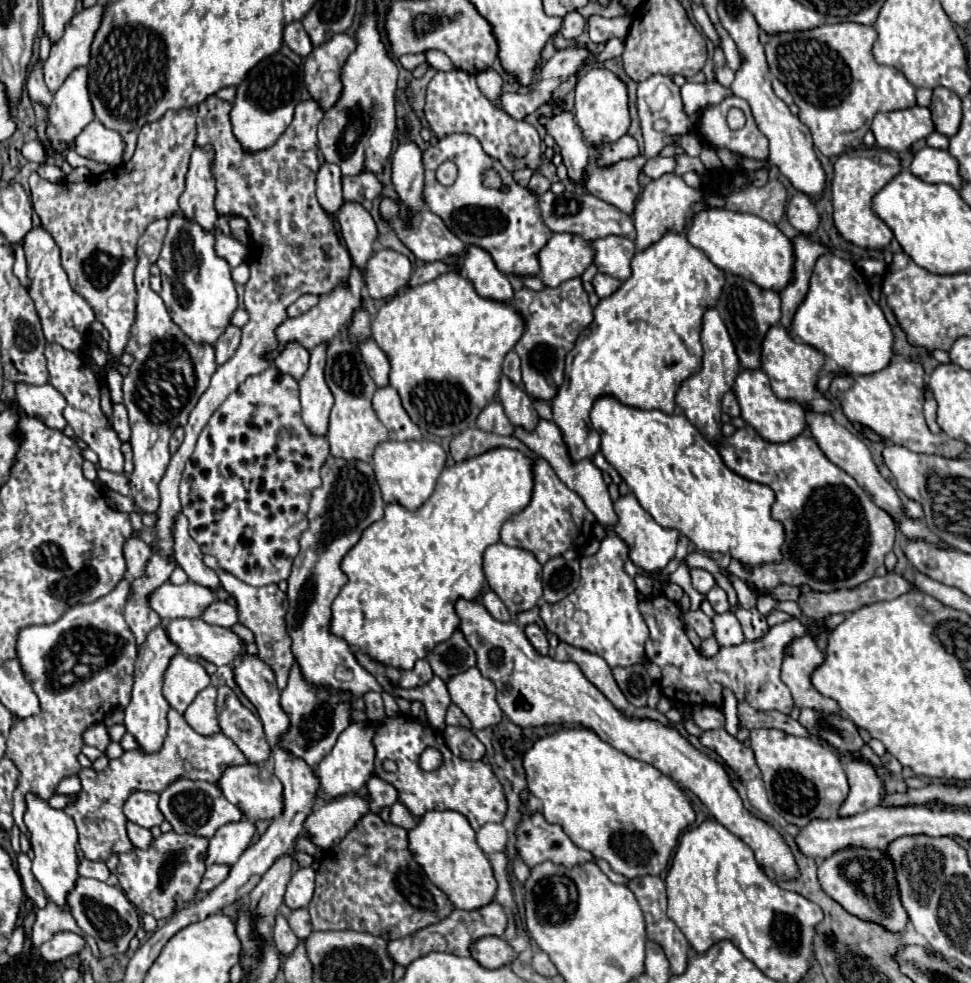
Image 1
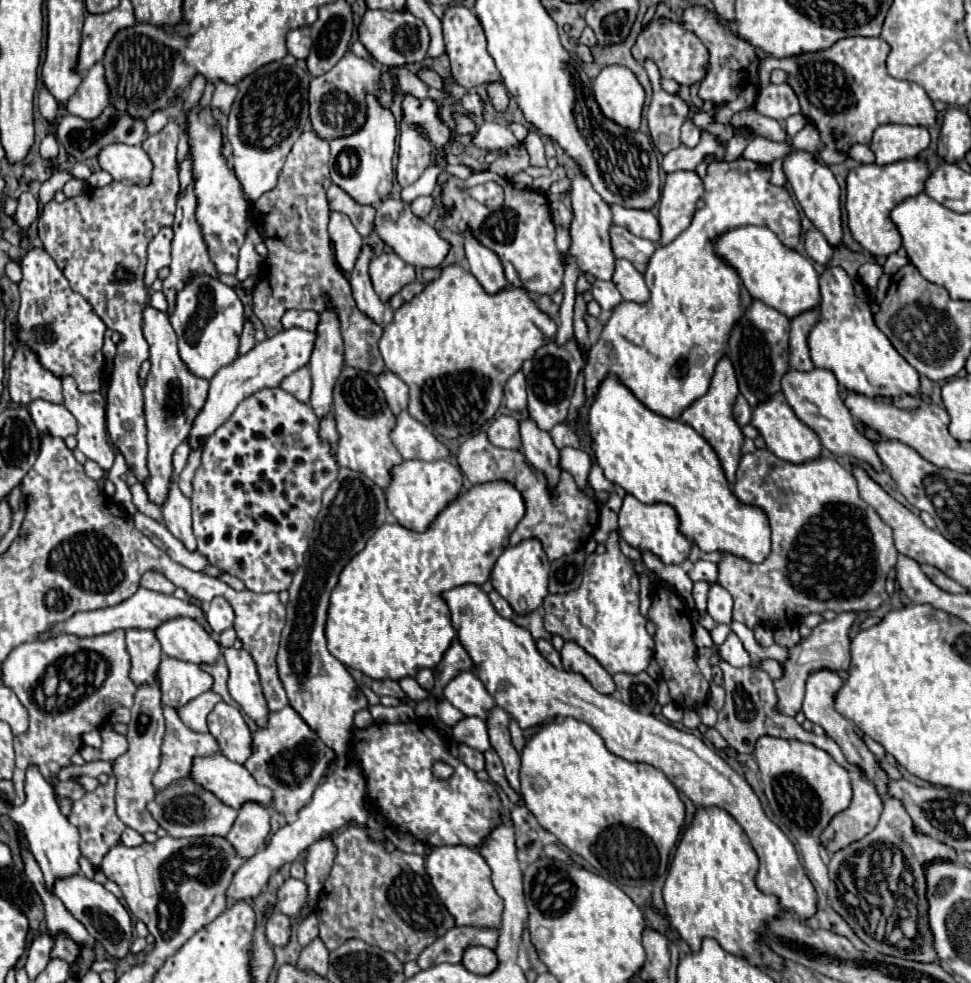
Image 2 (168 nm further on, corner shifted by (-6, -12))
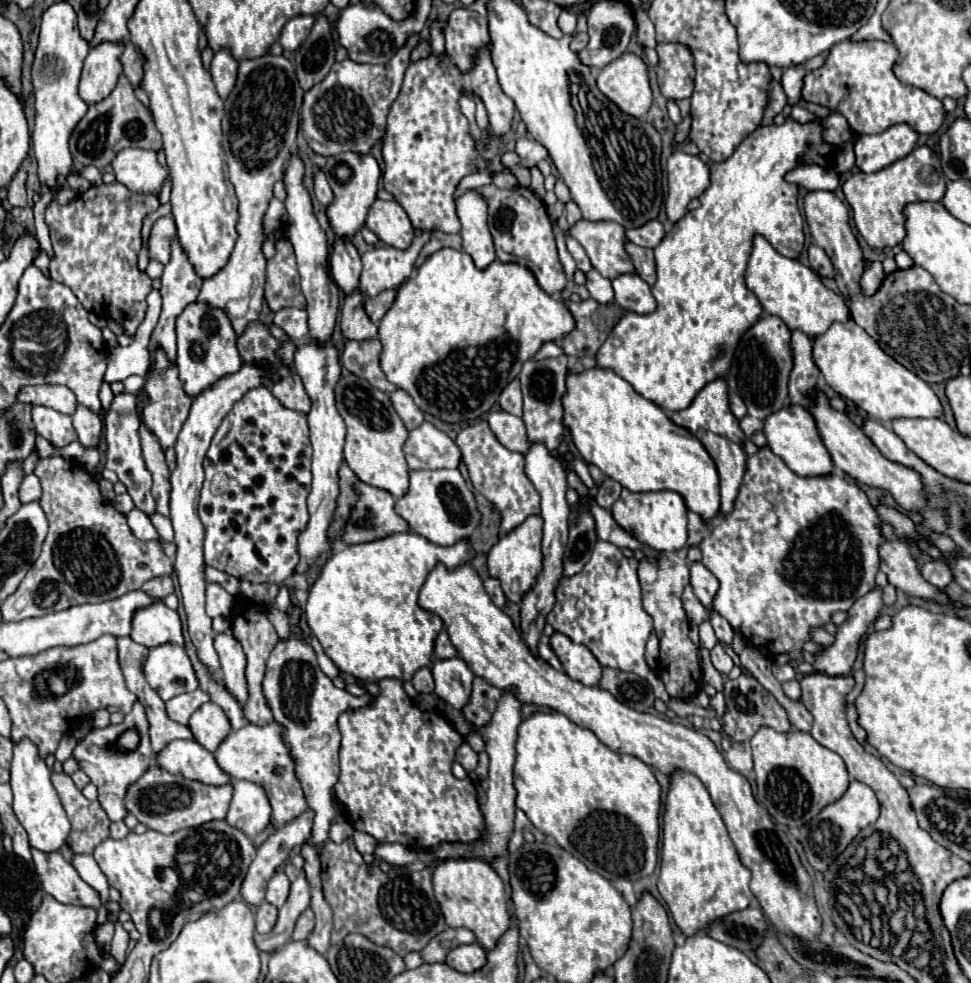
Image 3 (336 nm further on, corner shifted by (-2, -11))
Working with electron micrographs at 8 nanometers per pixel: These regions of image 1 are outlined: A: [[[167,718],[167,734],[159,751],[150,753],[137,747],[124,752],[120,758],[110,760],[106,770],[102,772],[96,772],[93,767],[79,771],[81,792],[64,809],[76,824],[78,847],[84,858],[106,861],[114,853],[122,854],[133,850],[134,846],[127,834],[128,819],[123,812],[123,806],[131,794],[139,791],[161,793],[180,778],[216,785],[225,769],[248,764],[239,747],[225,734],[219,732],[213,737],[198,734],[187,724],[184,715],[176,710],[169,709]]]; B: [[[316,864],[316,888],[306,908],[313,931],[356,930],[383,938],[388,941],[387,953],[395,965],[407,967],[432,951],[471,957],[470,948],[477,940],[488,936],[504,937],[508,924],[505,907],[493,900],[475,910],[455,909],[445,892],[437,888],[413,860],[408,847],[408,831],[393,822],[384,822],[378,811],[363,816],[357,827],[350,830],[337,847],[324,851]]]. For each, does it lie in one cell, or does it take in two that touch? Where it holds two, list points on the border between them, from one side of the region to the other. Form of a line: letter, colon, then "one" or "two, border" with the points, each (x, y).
A: one
B: two, border (454, 909), (434, 923), (421, 927), (403, 937), (388, 941)

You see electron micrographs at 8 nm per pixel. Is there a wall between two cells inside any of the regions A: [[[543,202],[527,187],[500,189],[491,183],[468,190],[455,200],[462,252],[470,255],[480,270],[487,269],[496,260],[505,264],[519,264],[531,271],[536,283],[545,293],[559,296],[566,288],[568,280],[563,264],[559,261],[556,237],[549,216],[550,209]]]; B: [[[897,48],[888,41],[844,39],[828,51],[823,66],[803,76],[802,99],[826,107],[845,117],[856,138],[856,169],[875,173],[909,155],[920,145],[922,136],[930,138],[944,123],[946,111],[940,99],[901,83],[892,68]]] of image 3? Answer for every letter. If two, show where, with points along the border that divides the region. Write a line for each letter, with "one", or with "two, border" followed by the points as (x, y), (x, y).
A: two, border (475, 190), (486, 203), (487, 226), (498, 259)
B: two, border (858, 136), (866, 133), (880, 132), (897, 122), (908, 124), (921, 136)

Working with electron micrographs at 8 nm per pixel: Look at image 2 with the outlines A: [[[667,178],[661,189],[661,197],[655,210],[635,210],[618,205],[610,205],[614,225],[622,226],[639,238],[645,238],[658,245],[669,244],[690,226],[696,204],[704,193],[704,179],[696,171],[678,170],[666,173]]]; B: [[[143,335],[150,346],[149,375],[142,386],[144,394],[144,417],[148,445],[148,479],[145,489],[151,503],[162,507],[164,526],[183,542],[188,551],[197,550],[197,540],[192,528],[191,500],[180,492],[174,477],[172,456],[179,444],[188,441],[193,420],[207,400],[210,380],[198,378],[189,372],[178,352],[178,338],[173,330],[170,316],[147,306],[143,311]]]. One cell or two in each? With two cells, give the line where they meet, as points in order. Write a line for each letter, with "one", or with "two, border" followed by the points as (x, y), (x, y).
A: two, border (656, 211), (659, 224), (658, 243)
B: two, border (172, 475), (169, 478), (166, 498), (162, 502), (162, 506)

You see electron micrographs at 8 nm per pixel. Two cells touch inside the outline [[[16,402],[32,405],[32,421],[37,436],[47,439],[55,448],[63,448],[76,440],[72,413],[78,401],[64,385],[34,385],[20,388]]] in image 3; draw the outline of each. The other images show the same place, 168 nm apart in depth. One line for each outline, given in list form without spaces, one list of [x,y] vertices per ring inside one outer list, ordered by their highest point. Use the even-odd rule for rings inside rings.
[[[34,385],[20,388],[16,402],[28,403],[32,406],[51,407],[64,415],[72,415],[77,408],[78,401],[71,389],[64,385]]]
[[[38,405],[32,406],[32,421],[36,435],[47,439],[55,448],[63,448],[76,440],[70,415]]]

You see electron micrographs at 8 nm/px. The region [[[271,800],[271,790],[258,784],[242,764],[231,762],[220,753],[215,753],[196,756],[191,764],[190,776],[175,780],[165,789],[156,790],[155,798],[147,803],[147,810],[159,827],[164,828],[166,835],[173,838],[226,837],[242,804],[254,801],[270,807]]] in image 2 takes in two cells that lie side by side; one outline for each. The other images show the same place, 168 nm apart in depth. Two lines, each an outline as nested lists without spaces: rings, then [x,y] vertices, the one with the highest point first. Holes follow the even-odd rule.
[[[220,753],[210,756],[196,756],[192,761],[188,778],[202,786],[204,790],[215,794],[227,806],[232,806],[235,809],[242,807],[242,804],[246,803],[246,801],[254,801],[270,807],[272,800],[271,790],[266,786],[262,786],[262,784],[258,784],[242,764],[231,762]]]
[[[188,777],[175,780],[165,789],[156,790],[155,798],[147,803],[147,810],[159,827],[164,828],[166,835],[173,838],[226,837],[238,816],[238,809],[227,806],[215,794],[204,790]]]

